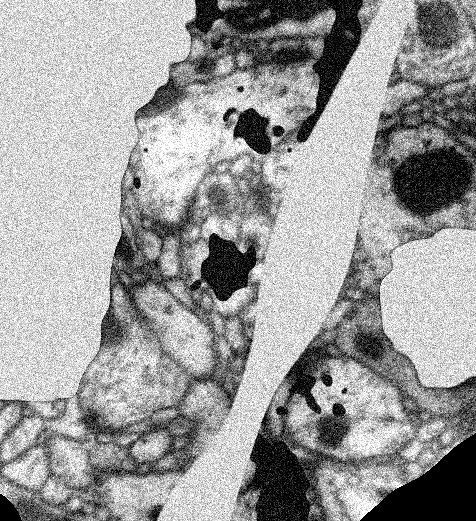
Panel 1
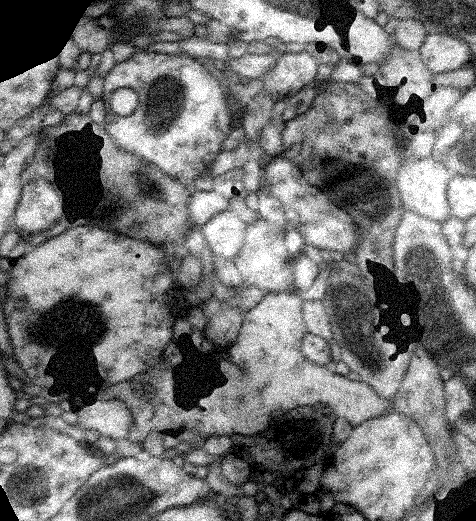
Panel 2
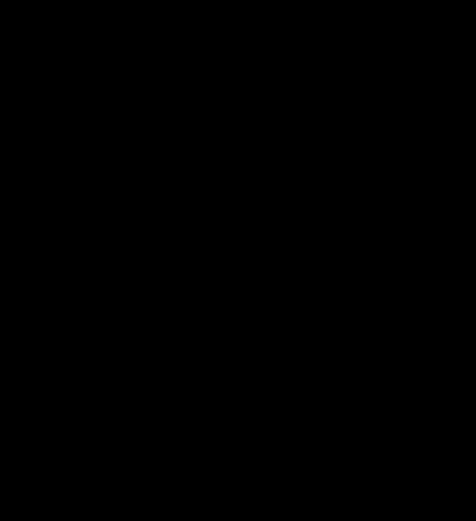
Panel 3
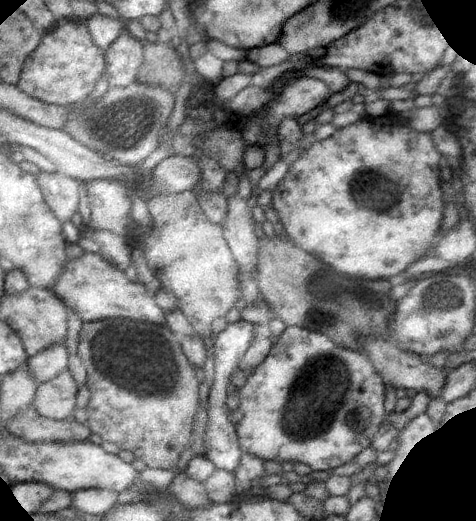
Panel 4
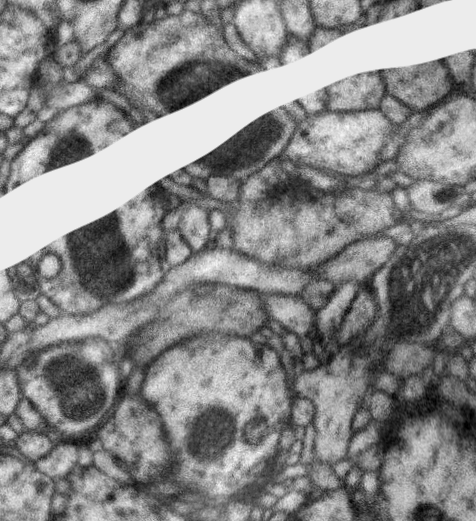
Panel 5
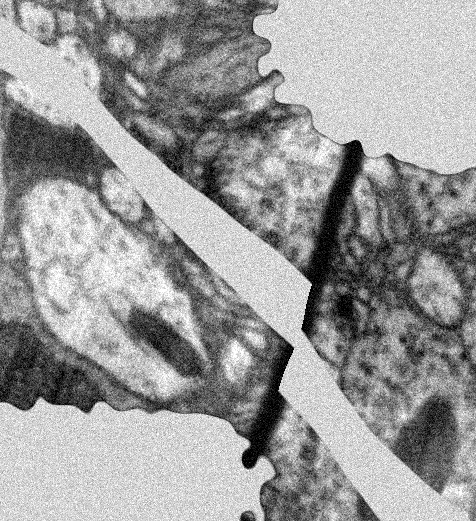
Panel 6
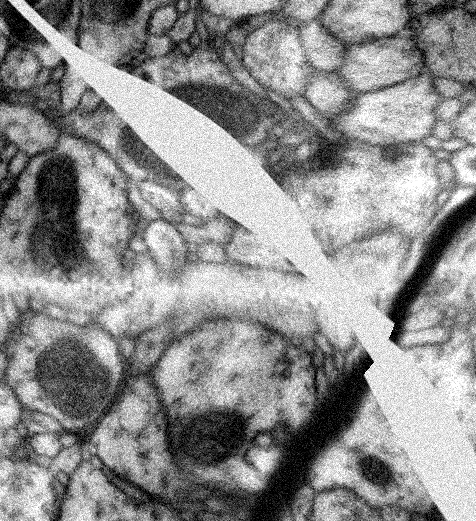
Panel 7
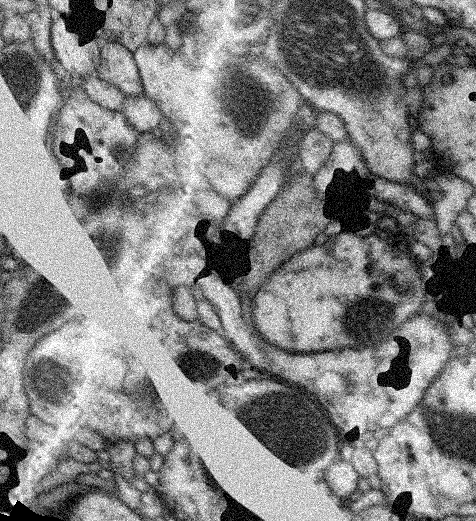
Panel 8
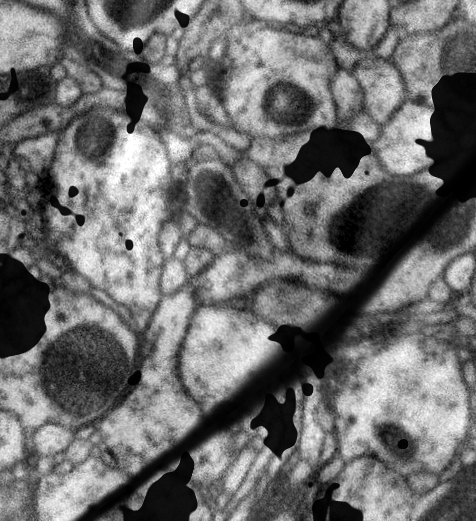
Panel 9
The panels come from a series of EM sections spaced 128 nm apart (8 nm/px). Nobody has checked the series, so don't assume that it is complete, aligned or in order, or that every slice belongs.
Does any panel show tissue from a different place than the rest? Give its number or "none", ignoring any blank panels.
6

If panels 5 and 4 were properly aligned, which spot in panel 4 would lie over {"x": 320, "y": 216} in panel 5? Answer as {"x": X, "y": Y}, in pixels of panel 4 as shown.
{"x": 144, "y": 243}

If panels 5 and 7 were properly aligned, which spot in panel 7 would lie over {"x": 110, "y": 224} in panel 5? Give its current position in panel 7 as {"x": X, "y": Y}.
{"x": 70, "y": 226}

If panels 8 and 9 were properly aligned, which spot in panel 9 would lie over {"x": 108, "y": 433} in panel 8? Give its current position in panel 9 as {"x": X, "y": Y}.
{"x": 46, "y": 229}

